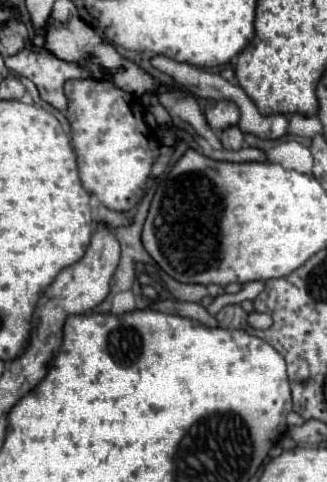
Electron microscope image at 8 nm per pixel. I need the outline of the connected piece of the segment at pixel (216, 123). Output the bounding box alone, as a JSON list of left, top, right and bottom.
[206,101,240,131]

